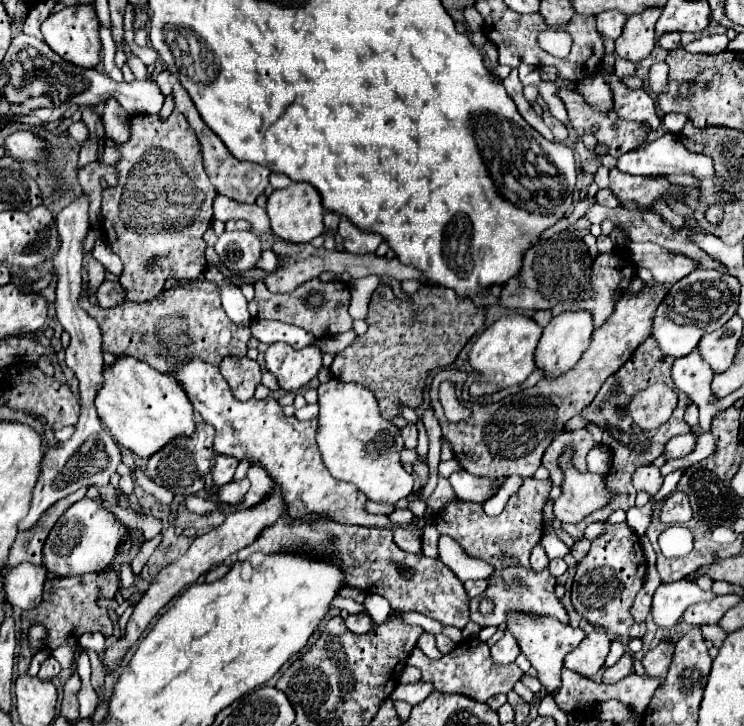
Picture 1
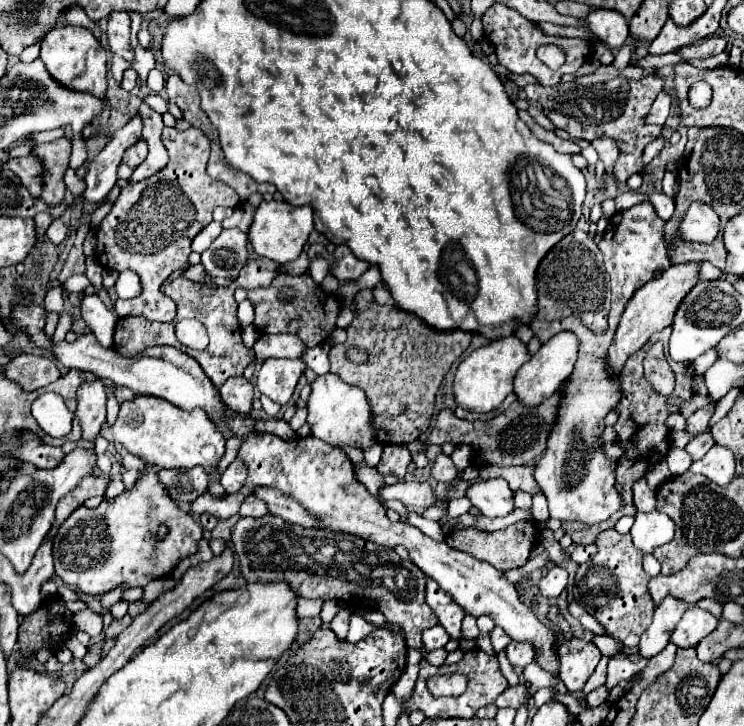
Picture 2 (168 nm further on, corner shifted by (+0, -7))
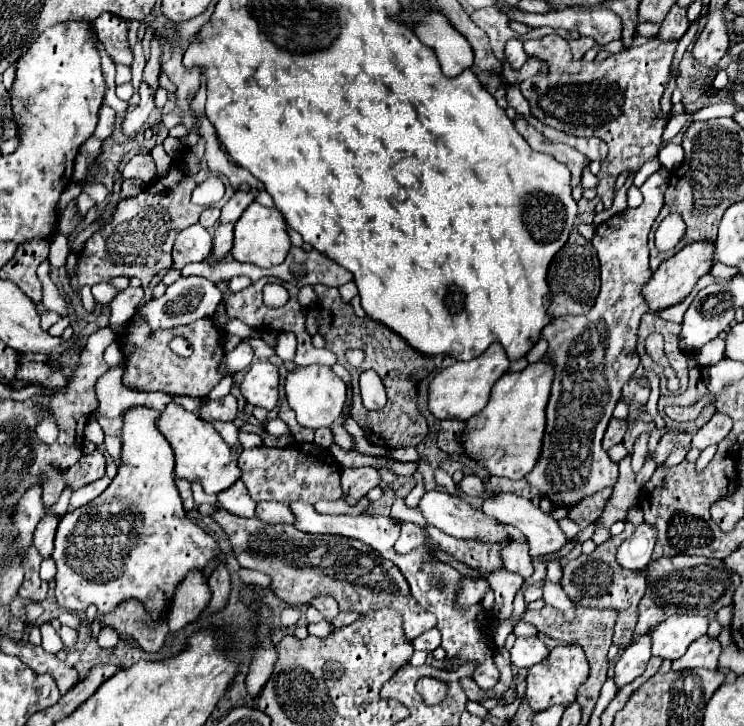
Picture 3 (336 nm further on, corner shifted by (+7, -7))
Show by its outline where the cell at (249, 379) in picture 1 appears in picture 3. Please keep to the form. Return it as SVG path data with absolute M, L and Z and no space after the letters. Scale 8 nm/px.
M227 395L217 401L205 401L199 407L197 415L207 421L233 421L237 417L237 399L233 395Z

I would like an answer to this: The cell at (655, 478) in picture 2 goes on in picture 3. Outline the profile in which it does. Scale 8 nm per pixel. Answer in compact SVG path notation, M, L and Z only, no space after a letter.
M689 445L689 447L675 447L663 465L665 465L665 467L673 467L673 465L679 465L679 463L685 459L685 455L689 453L689 449L691 449L691 445Z

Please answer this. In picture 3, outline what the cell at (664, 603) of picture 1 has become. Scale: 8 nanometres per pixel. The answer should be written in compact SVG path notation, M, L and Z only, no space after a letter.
M651 633L639 637L639 641L629 645L617 659L615 675L613 675L617 689L629 685L635 677L639 677L645 671L647 661L651 659L651 637L649 635Z

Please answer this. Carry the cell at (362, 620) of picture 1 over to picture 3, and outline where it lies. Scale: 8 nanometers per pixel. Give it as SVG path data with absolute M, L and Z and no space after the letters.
M319 595L319 597L315 597L315 599L311 601L311 605L313 605L315 609L319 609L319 611L325 615L325 619L333 619L333 617L339 613L337 601L335 601L331 595Z

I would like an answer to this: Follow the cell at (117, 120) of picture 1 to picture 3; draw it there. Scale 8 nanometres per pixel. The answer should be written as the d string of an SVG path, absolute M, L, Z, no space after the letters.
M141 153L141 155L135 155L123 169L123 179L129 179L129 177L139 177L147 187L155 183L157 175L155 175L155 161L149 153Z

